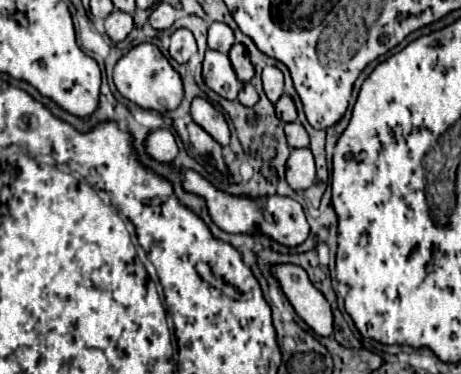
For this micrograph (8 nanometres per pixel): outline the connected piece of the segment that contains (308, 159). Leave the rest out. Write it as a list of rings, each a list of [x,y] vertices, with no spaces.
[[[294,148],[288,164],[286,164],[286,178],[288,184],[296,190],[304,190],[314,184],[316,180],[316,168],[314,168],[314,156],[310,148]]]

